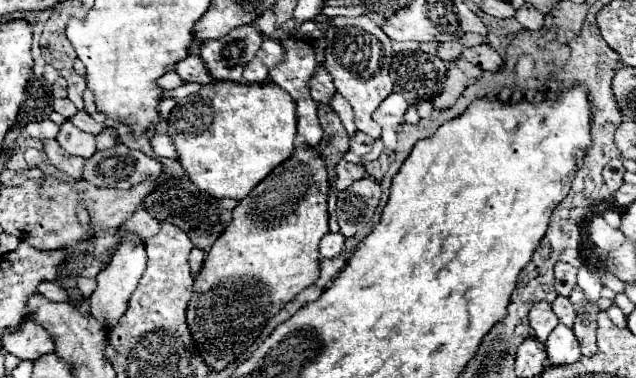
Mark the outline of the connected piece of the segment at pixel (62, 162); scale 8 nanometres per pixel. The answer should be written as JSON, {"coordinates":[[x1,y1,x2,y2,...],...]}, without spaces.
{"coordinates":[[44,140,43,149,44,152,48,154,50,162,52,162,58,170,62,170,64,174,68,174,68,176,74,178,74,180,80,178,80,172,82,172,84,162,86,162,84,158,80,158,80,156,72,156,72,154,66,154,66,152,60,148,60,144,58,144,56,140]]}

